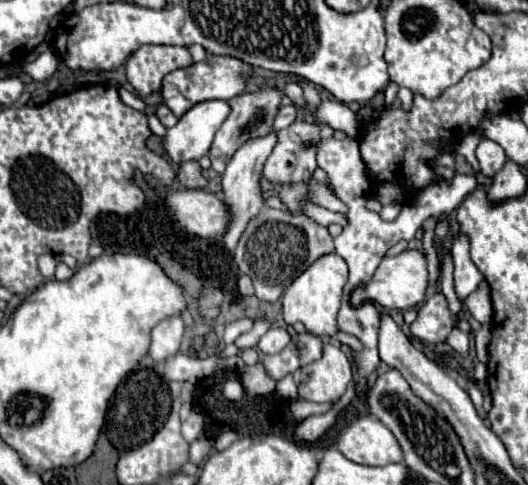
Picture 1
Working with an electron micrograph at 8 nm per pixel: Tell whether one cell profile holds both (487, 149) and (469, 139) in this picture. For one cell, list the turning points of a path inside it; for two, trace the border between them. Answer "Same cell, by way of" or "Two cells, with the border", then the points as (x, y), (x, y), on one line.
Two cells, with the border (479, 174), (480, 167), (478, 159), (475, 155), (475, 151), (478, 147), (481, 135)

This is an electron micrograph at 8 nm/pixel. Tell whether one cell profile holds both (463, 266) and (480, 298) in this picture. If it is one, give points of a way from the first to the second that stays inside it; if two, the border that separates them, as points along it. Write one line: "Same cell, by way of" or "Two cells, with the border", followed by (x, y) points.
Two cells, with the border (462, 304), (464, 303), (464, 300), (472, 292), (474, 292), (476, 288), (478, 288), (480, 282), (483, 282), (485, 279)

